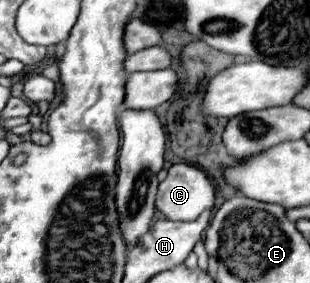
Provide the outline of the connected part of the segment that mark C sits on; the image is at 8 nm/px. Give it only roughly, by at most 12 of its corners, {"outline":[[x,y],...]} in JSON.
{"outline":[[177,162],[159,184],[157,210],[195,220],[215,204],[209,176]]}

